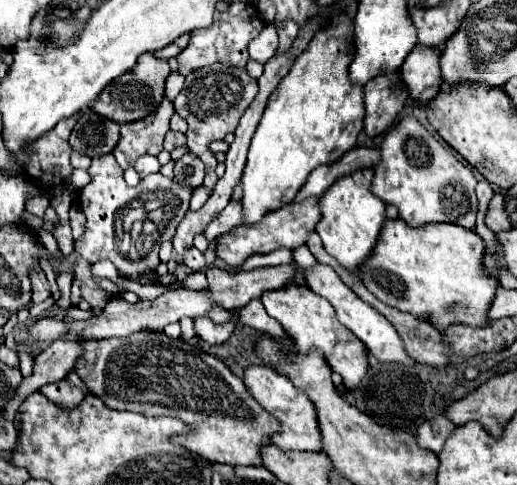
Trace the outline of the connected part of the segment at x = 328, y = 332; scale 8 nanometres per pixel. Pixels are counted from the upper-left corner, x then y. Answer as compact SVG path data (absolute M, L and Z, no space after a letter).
M288 284L284 290L264 292L260 300L266 312L282 324L300 354L306 354L310 350L322 352L332 372L338 372L342 376L344 386L350 390L364 380L364 376L368 374L368 348L346 326L340 326L336 312L326 298L312 294L308 286Z

